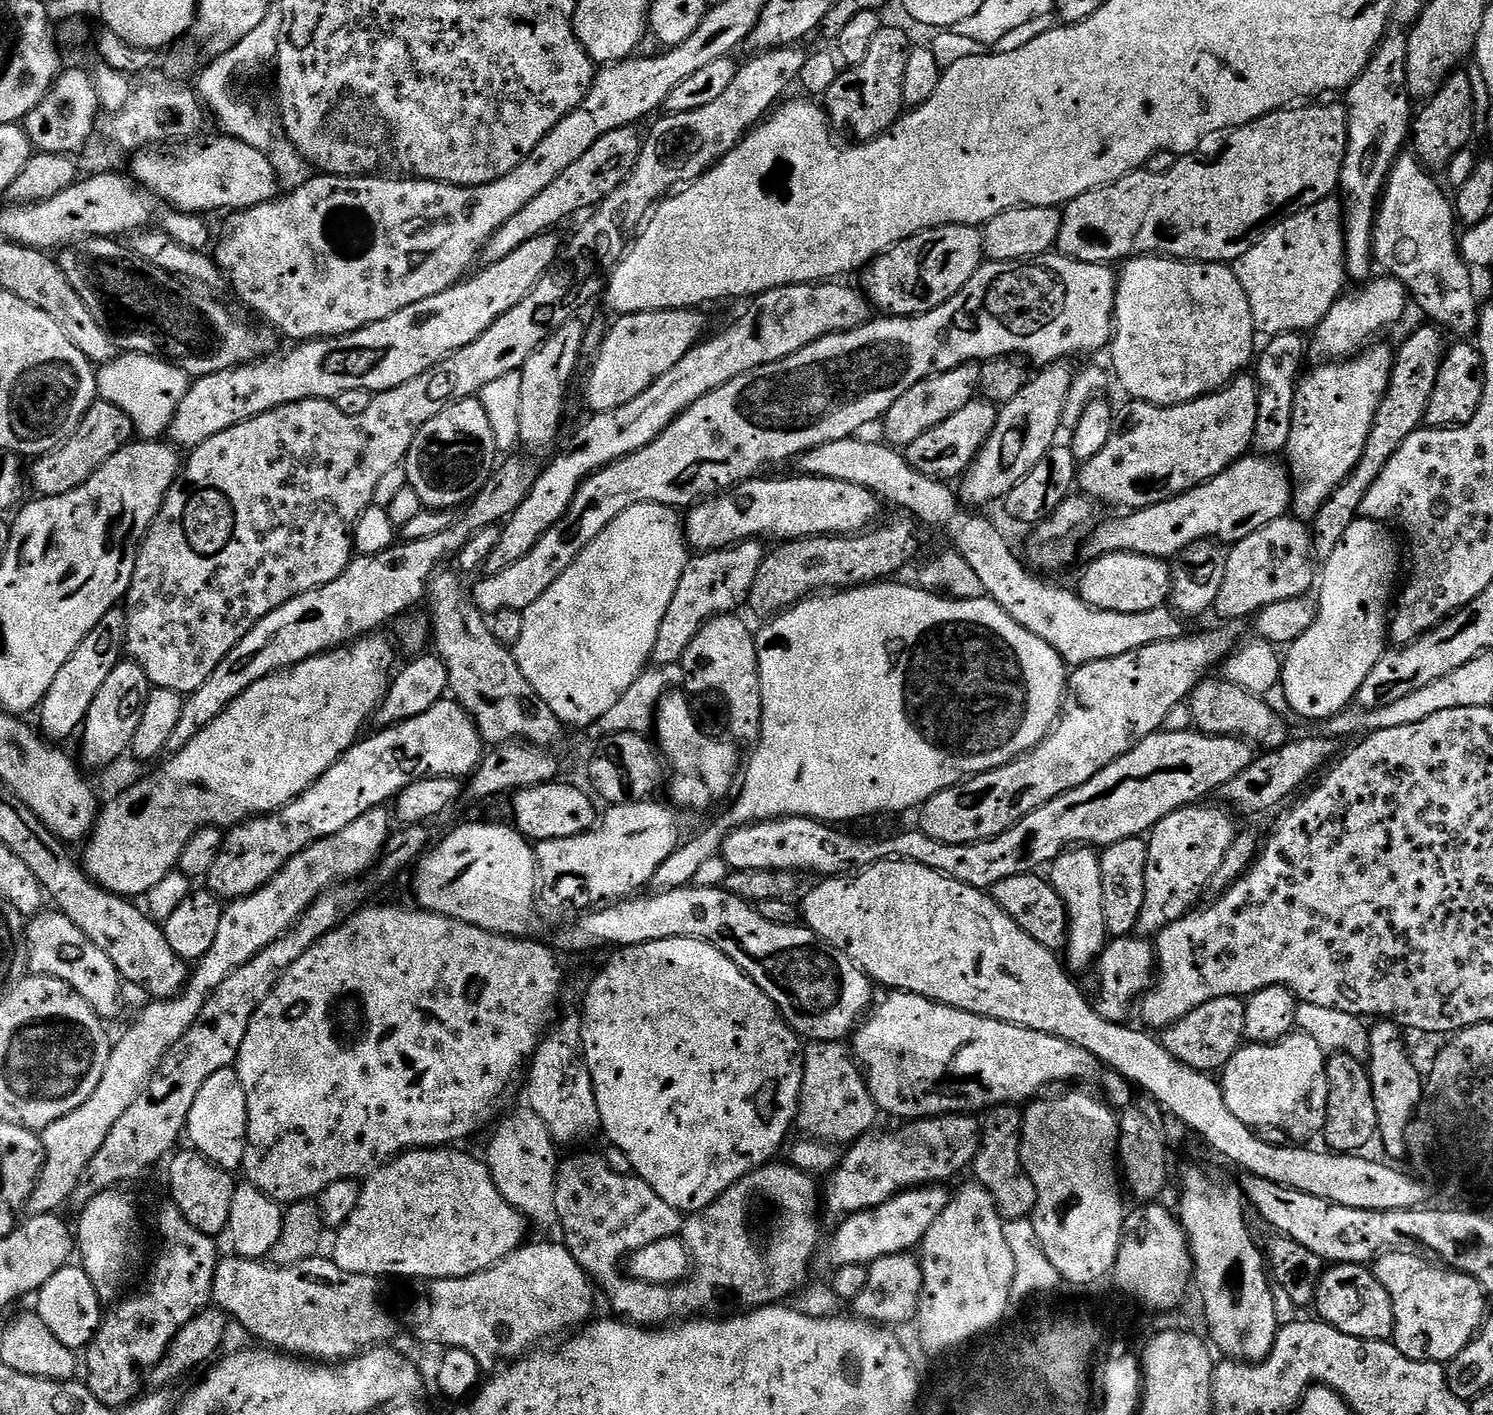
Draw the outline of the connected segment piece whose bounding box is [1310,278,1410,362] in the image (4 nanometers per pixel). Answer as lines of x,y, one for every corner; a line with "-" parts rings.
1391,278
1376,279
1369,279
1363,286
1357,287
1360,288
1357,292
1349,291
1341,295
1330,310
1330,314
1322,318
1322,322
1310,336
1310,356
1311,359
1313,356
1313,361
1336,362
1341,358
1351,358
1357,355
1369,341
1379,337
1376,336
1379,332
1386,331
1391,324
1396,324
1403,318
1408,304
1410,308
1407,290

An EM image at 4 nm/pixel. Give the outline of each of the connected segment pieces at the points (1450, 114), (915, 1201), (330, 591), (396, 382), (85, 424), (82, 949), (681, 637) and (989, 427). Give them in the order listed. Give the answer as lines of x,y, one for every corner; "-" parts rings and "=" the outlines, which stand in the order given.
1457,70
1446,78
1446,82
1433,96
1423,101
1424,108
1415,113
1410,129
1410,144
1414,155
1429,170
1447,169
1459,151
1473,142
1472,131
1476,128
1476,88
1464,70
=
943,1185
905,1189
876,1207
845,1217
828,1246
815,1257
815,1265
828,1272
844,1265
867,1266
890,1254
913,1251
949,1204
950,1192
946,1189
=
513,455
493,471
488,484
463,509
464,517
457,519
442,534
434,534
417,540
404,540
393,543
392,547
378,554
369,556
357,555
334,582
326,582
326,586
318,586
318,590
306,590
306,594
298,594
298,598
290,598
278,610
266,614
222,662
214,669
214,674
198,686
196,692
187,693
182,714
178,718
178,726
170,733
168,752
182,750
200,733
218,714
222,714
254,682
262,682
262,678
273,676
284,668
293,668
296,664
306,662
323,652
347,646
369,634
375,633
383,624
388,624
392,616
400,616
408,612
416,603
423,601
428,594
428,583
436,575
440,564
447,556
459,557
460,551
483,528
495,528
503,525
509,516
518,510
520,503
532,488
538,475
537,465
522,457
=
556,234
530,238
530,242
526,242
526,246
518,246
514,254
506,254
506,258
493,264
484,264
477,276
469,275
453,288
442,290
442,294
434,294
434,298
422,298
422,302
414,302
414,306
406,306
406,310
398,310
398,314
390,314
390,318
382,322
374,322
345,336
330,336
297,343
293,347
296,349
286,353
281,360
276,354
269,354
251,364
241,364
238,368
227,368
193,379
188,385
186,398
182,398
170,422
167,439
177,449
191,450
206,442
206,438
214,438
214,434
222,434
222,430
230,430
230,426
238,426
283,404
303,400
335,401
336,397
346,390
366,390
375,394
402,386
402,382
418,378
418,374
430,370
447,356
453,356
455,352
462,350
462,346
470,346
470,342
490,330
490,326
494,326
494,322
502,318
502,314
514,310
514,306
518,306
518,302
522,302
522,298
526,298
530,290
534,290
534,286
545,272
555,264
561,251
562,245
=
98,398
82,418
73,436
47,452
45,456
35,457
31,461
32,469
29,467
26,472
27,483
31,491
32,488
36,491
33,493
37,497
66,494
82,486
82,482
86,482
86,478
90,478
90,474
94,474
94,470
98,470
106,462
106,458
118,454
120,448
133,443
133,440
130,418
126,418
126,414
118,410
118,406
=
55,910
37,912
27,921
24,944
28,948
29,973
53,976
66,982
105,1022
111,1022
119,1014
120,972
114,962
110,962
110,958
106,958
106,954
102,954
102,950
98,950
98,946
94,946
94,942
90,942
90,938
86,938
78,926
74,926
74,922
70,922
70,918
=
759,539
743,540
729,548
719,548
713,552
701,552
693,555
682,570
682,579
678,581
678,590
666,609
666,618
658,629
658,642
654,642
651,663
656,666
676,666
683,661
686,646
707,620
716,616
735,613
736,608
744,608
748,602
750,586
758,578
758,568
762,566
766,548
=
973,398
969,404
962,406
962,410
958,410
958,414
950,414
946,422
938,422
934,430
926,430
926,434
921,434
917,440
910,442
908,448
903,449
908,464
936,480
952,482
952,479
955,481
963,477
982,450
986,438
990,438
996,425
997,411
997,405
989,404
983,398

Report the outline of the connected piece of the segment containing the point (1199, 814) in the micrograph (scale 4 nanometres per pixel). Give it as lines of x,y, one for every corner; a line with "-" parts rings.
1189,806
1171,812
1152,827
1147,837
1146,898
1136,923
1136,932
1141,937
1155,937
1157,932
1178,922
1201,903
1204,887
1211,885
1218,866
1222,866
1222,858
1226,858
1226,850
1236,841
1238,827
1232,821
1233,813
1223,807
1204,807

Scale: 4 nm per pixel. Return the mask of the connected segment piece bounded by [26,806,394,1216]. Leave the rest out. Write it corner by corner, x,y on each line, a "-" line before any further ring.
387,807
372,808
362,814
362,818
350,822
346,830
330,834
330,838
315,840
306,850
290,858
290,862
286,862
286,866
282,866
282,870
274,874
266,886
254,894
243,896
241,900
231,901
225,907
214,946
210,946
208,953
195,965
188,983
184,985
184,991
171,1000
148,1002
141,1010
140,1017
125,1030
124,1037
113,1043
110,1062
106,1062
98,1090
94,1090
94,1094
90,1094
90,1098
82,1102
78,1110
66,1114
66,1118
58,1118
58,1122
44,1129
44,1165
26,1205
28,1216
59,1213
60,1207
71,1201
78,1186
78,1178
82,1178
82,1170
86,1170
86,1166
90,1166
90,1158
102,1150
102,1142
106,1142
106,1134
114,1130
114,1122
118,1122
118,1118
130,1110
134,1098
142,1094
148,1079
156,1075
157,1066
172,1049
174,1042
178,1042
178,1038
182,1038
182,1034
194,1024
215,988
231,972
238,970
238,966
250,962
254,954
287,934
300,919
300,915
327,888
333,884
355,881
371,864
373,867
379,861
384,843
393,828
394,820

